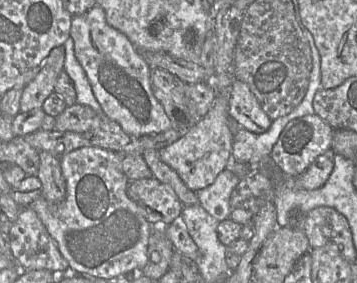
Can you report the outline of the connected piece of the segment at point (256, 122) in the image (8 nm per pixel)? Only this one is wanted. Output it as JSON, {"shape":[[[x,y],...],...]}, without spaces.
{"shape":[[[236,78],[231,86],[229,115],[238,128],[255,134],[264,133],[272,124],[272,120],[263,111],[249,86]]]}

